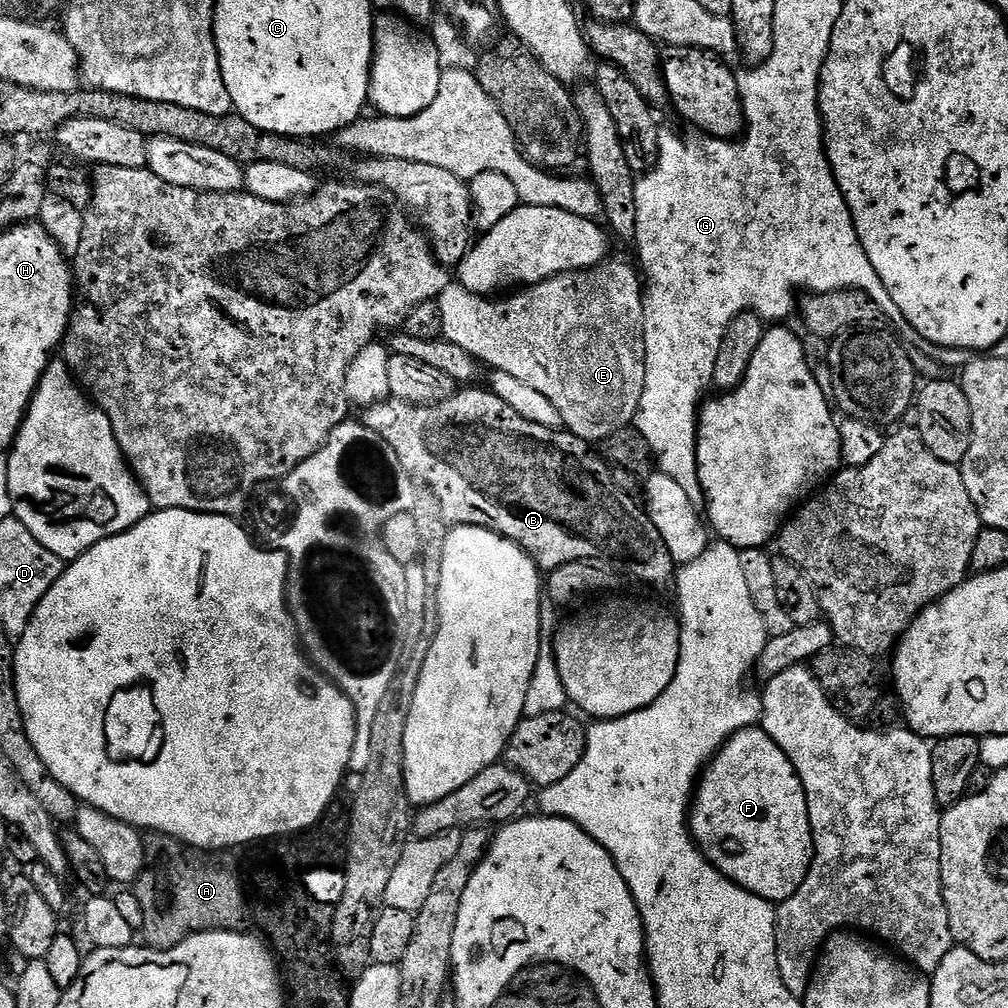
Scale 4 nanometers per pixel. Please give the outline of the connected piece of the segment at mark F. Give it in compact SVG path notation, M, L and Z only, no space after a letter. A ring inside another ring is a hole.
M763 727L739 732L717 753L694 793L690 814L694 839L720 873L763 900L788 900L806 882L812 868L814 841L804 783L790 758Z

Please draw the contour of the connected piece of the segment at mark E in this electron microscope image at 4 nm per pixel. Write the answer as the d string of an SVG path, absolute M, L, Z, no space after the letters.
M609 258L596 268L586 268L583 272L563 272L550 277L549 280L521 287L503 298L480 296L477 292L466 290L458 282L449 283L447 290L438 298L442 310L443 339L454 342L454 346L462 346L462 350L475 356L477 361L483 362L485 365L487 365L486 363L490 364L491 369L506 374L514 374L514 378L526 382L526 386L534 386L534 390L538 390L540 394L546 394L546 398L550 398L557 410L560 411L563 423L573 436L578 436L589 442L595 442L595 440L603 442L621 432L622 429L629 427L639 417L640 405L644 403L644 388L647 386L647 362L644 348L646 292L642 287L641 273L637 269L636 272L630 265L623 264L622 261L615 260L615 258Z

